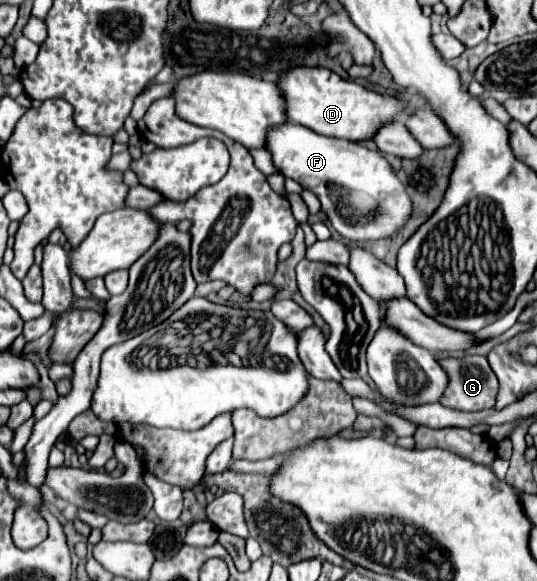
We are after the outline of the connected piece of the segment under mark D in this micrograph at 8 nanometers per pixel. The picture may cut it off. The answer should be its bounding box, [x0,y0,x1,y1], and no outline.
[277,67,403,141]

